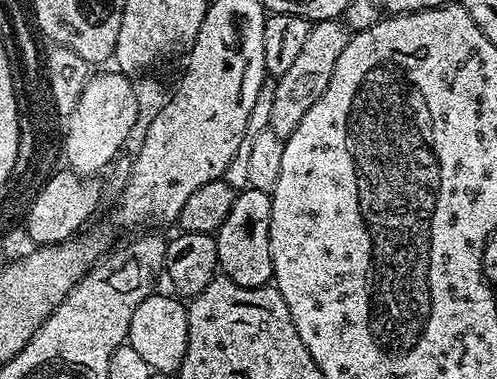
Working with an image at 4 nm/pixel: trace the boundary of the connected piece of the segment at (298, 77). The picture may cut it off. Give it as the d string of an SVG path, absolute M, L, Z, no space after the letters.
M339 19L317 20L312 24L310 34L306 34L306 42L298 53L298 59L290 65L290 70L276 80L276 89L270 94L272 109L268 112L267 127L281 138L287 138L302 122L302 114L314 106L320 95L326 90L330 82L330 74L334 74L334 66L346 50L350 39L350 32Z

